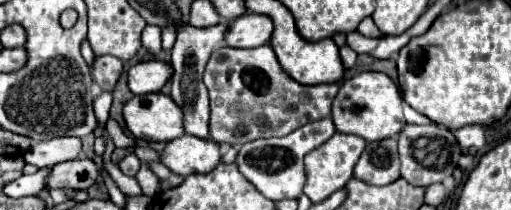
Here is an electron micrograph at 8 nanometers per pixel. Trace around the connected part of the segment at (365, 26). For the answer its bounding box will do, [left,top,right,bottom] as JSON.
[358,16,382,36]

